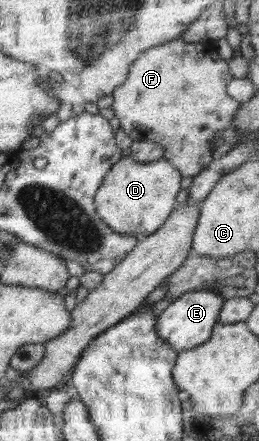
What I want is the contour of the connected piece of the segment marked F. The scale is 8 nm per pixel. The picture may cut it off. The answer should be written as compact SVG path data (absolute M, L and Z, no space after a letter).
M180 37L165 45L143 51L131 65L127 79L113 91L115 117L120 119L120 129L133 141L156 141L163 146L164 158L172 163L182 177L193 177L201 173L212 160L216 141L215 133L230 127L233 115L241 103L229 97L226 85L233 79L227 61L219 56L211 45L203 42L186 42Z

